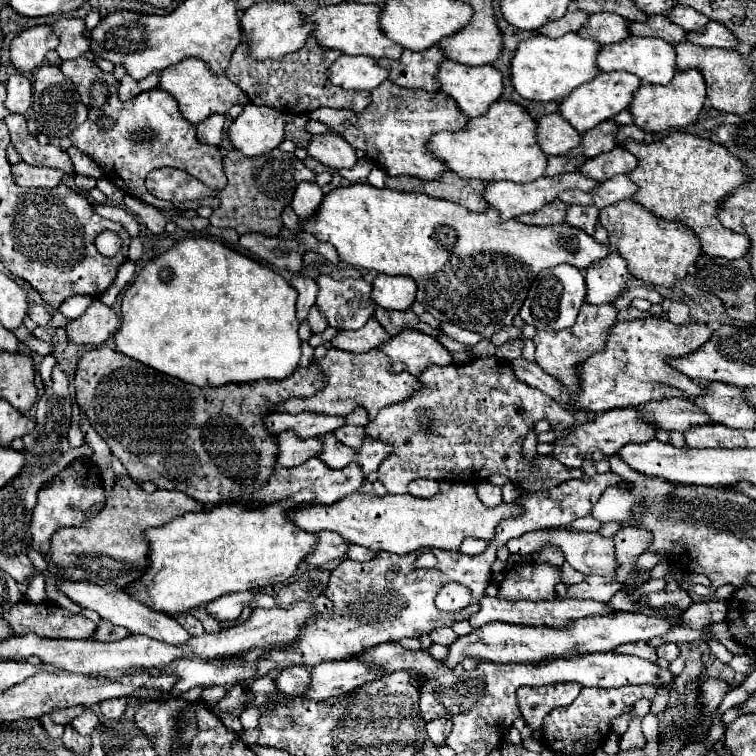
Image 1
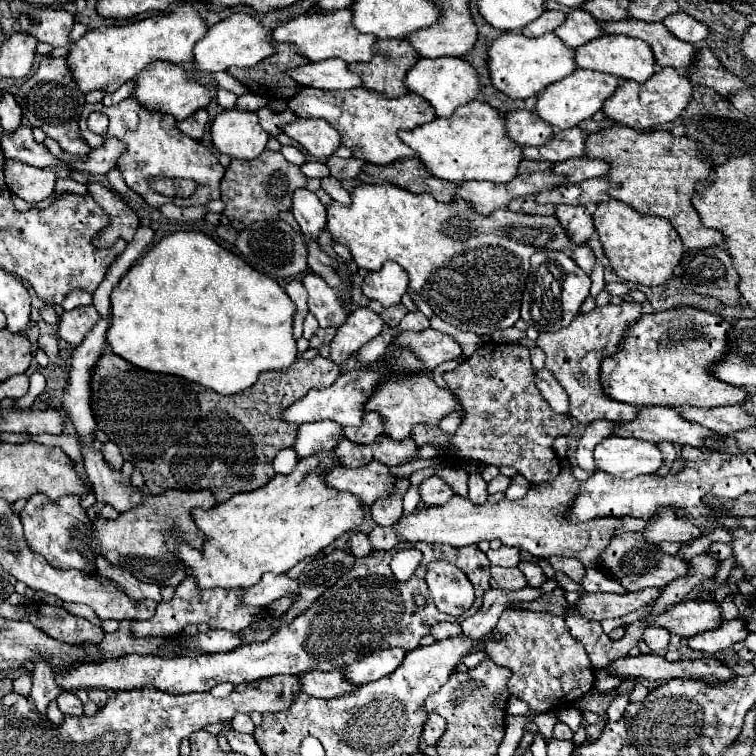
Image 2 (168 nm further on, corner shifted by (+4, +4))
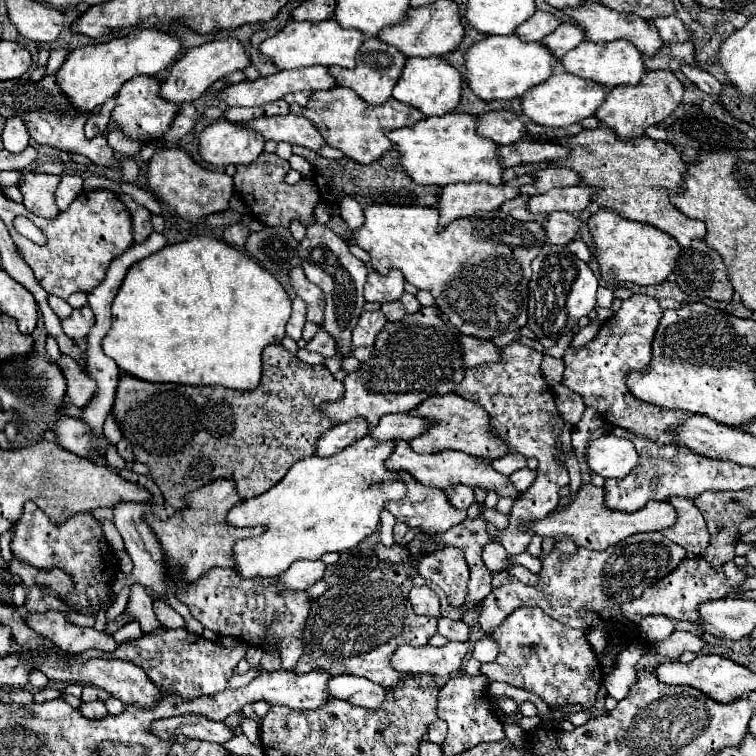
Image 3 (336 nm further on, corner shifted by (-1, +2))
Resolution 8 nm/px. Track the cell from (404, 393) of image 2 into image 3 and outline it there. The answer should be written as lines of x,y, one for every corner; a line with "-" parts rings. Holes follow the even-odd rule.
456,393
434,395
426,399
424,403
420,403
414,411
410,411
410,415
418,415
418,417
426,417
434,421
434,425
426,433
410,441
410,447
418,453
438,453
444,449
456,449
474,457
488,459
488,461
496,461
508,455
506,443
502,443
502,439
498,439
498,435
492,433
490,415
486,413
486,409
480,407
478,403
466,401
464,397

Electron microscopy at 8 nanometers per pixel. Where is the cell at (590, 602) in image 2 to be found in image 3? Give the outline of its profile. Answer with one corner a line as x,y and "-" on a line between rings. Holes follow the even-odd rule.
686,557
674,569
674,573
668,573
658,583
646,587
646,591
642,593
640,599
624,603
622,613
624,613
626,619
630,619
634,623
640,623
646,615
652,615
652,613
666,615
670,619
682,619
682,621
696,623
698,621
698,607
704,601
724,599
728,593
736,591
746,581
746,577
748,577
746,571
742,567
738,567
736,563
732,563
732,561
724,563
720,569
714,569
712,563
706,561
704,557

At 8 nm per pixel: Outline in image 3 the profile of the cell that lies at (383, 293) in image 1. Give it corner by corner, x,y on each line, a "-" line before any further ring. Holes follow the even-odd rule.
392,269
388,275
380,275
376,271
368,273
366,287
364,287
364,299
366,301
398,301
404,293
404,275
398,269

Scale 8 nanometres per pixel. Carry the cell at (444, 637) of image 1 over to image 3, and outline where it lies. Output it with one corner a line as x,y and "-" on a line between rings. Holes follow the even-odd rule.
440,619
438,621
438,633
444,635
448,641
468,641
470,627
466,623
462,623
462,621

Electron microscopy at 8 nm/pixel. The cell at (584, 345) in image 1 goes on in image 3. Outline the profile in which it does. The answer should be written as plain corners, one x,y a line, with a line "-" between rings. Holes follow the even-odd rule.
632,295
622,301
622,307
614,317
602,323
600,333
582,349
566,349
562,357
566,363
562,383
584,397
586,407
594,407
606,423
632,431
638,437
654,439
654,443
676,445
678,437
674,433
686,419
686,413
678,409
664,409
652,403
642,403
626,387
626,375
632,371
644,371
650,367
652,359
652,339
658,329
662,309
656,297
650,295

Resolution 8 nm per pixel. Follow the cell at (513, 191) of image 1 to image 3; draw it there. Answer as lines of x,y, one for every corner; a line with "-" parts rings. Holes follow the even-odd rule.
458,183
458,185
446,185
438,193
438,205
440,221
438,227
444,229
454,219
472,217
480,211
494,211
504,201
518,197
518,187
512,185
488,185
488,183

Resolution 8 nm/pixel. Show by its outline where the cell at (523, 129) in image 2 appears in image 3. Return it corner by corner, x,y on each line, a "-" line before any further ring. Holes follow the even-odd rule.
488,111
478,115
476,131
478,135
494,141
496,145
516,143
526,135
524,123
518,119
518,115
510,111

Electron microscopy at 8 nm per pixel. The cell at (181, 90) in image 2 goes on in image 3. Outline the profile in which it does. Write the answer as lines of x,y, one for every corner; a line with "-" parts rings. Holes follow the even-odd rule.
134,77
128,83
124,83
122,89
116,95
116,107
114,107
112,115
110,115
110,119
118,125
118,129
126,137
130,137
130,139
134,139
138,143
164,137
164,133
172,125
172,119
178,113
178,105
166,103
158,95
158,87
160,87
160,81
156,81
154,77

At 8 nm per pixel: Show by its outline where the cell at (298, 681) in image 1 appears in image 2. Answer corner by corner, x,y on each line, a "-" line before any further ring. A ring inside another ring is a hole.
329,671
329,673
301,673
299,675
301,693
307,693
309,697
337,697
343,693
349,693
355,689
355,685
347,683
343,679
343,673

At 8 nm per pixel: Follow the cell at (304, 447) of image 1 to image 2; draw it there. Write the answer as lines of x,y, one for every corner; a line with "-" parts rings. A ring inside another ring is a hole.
319,421
319,423
301,423
297,437
295,437
295,453
299,459
309,455
331,451
341,441
343,429
333,421

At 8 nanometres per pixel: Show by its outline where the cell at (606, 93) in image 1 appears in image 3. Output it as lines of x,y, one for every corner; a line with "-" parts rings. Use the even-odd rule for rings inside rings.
566,71
554,73
546,83
532,87
524,97
522,97
522,113
546,127
566,127
572,123
580,123
586,117
592,117
598,105
602,105
606,99
606,89
598,83
592,83
588,79
580,79
578,75
570,75

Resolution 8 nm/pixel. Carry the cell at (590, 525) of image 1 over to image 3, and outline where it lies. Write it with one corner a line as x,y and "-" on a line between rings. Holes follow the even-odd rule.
671,497
669,502
678,511
678,521
672,529
660,533
670,537
674,543
682,545
690,555
702,555
710,545
710,533
706,529
702,513
692,501
683,497

